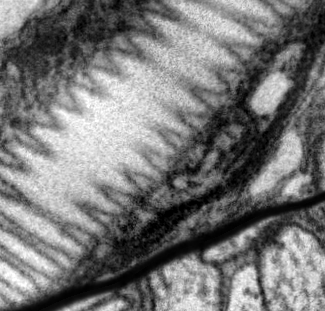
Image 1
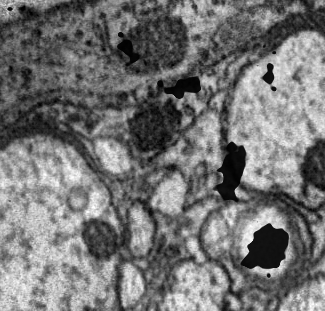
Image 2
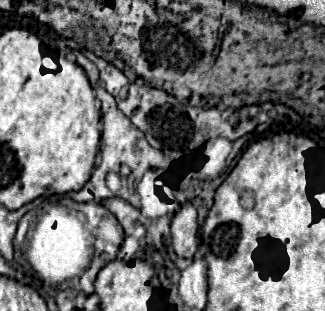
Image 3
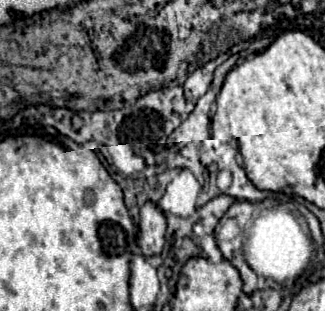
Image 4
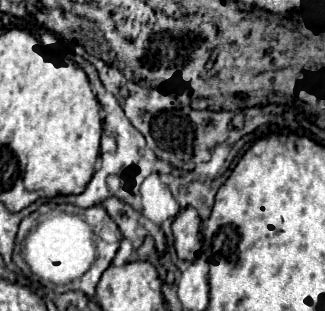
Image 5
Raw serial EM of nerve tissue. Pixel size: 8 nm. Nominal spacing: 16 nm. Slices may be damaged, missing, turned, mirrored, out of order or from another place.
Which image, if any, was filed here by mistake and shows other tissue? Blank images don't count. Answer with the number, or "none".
1

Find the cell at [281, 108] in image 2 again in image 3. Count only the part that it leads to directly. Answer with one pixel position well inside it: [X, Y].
[27, 127]

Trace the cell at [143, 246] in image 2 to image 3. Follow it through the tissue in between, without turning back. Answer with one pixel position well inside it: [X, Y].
[184, 231]

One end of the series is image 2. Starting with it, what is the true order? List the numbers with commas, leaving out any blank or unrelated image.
2, 3, 4, 5

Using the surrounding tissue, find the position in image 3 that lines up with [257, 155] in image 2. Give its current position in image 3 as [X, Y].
[67, 155]

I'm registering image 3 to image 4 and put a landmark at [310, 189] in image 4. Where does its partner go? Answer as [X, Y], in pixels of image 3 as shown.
[27, 191]

